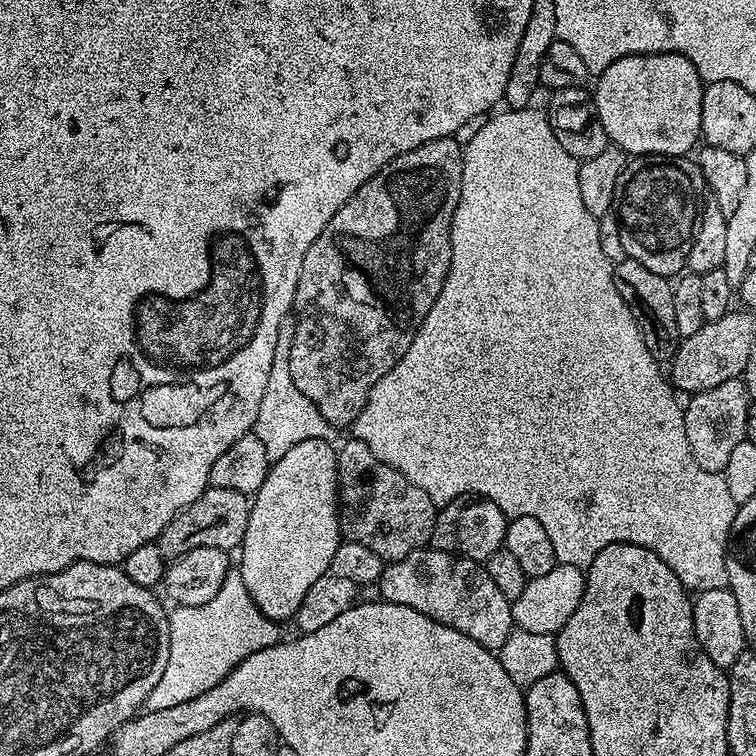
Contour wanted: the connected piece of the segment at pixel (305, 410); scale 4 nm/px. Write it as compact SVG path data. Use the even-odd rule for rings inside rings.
M285 322L278 334L278 346L274 350L274 366L270 366L270 382L266 382L266 394L262 394L262 406L258 406L258 418L254 434L258 442L268 449L288 451L298 442L307 439L327 440L334 432L333 425L326 422L314 402L294 386L294 378L290 376L290 350L292 339L296 333L296 325Z

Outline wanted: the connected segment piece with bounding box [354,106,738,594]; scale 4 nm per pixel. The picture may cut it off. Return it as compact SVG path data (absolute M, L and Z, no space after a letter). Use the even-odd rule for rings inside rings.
M529 106L524 109L497 111L495 114L489 115L484 121L482 130L479 130L478 134L475 134L474 138L470 139L470 142L464 148L462 194L458 198L458 206L454 210L454 218L452 219L452 229L450 230L452 257L450 258L448 277L442 286L442 294L438 294L430 314L426 314L422 326L416 332L416 337L410 346L410 350L406 350L406 354L402 359L380 379L374 386L374 390L370 390L370 398L354 425L355 439L366 442L366 446L370 446L370 450L374 450L376 457L382 462L386 462L386 466L398 470L406 478L410 478L410 482L414 482L414 486L426 490L426 494L430 494L430 498L437 506L450 504L459 501L461 498L483 498L494 502L494 506L501 508L505 516L509 518L513 516L533 516L538 518L538 522L542 522L550 542L554 542L554 550L558 554L564 554L564 552L595 554L611 544L637 544L654 554L658 554L658 558L662 558L662 562L666 562L666 566L670 566L670 570L674 570L674 574L680 579L682 586L688 589L689 593L699 594L706 590L725 587L728 582L728 571L726 570L728 535L732 529L738 506L734 502L734 498L730 498L730 490L726 487L724 475L719 472L702 470L702 466L698 466L698 462L694 462L694 454L690 450L690 442L686 438L684 408L682 404L676 401L678 396L670 383L669 377L665 373L664 376L660 373L660 368L662 368L661 361L656 360L654 354L650 354L650 350L646 350L642 330L638 326L630 306L626 306L622 294L618 294L618 286L614 282L614 274L612 273L614 265L611 260L606 258L606 254L602 254L602 242L598 238L600 225L597 217L592 216L590 210L586 210L585 204L582 203L582 194L578 190L580 165L570 154L566 154L566 150L562 150L562 142L554 134L547 115L543 111L535 112L534 109L535 107Z

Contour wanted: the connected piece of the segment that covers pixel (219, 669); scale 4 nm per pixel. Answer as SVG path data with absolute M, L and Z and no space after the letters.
M232 570L228 573L228 581L222 586L222 590L206 602L206 606L176 606L168 612L168 625L170 626L170 659L166 661L166 670L162 679L154 690L146 698L144 708L169 708L178 706L182 702L190 702L198 698L200 694L206 694L208 690L218 686L227 678L247 656L281 643L282 635L278 629L277 621L267 617L258 608L254 598L247 592L246 583L239 571Z

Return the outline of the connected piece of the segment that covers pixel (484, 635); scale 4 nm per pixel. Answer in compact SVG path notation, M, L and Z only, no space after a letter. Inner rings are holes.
M431 546L411 552L406 558L391 561L379 578L381 597L389 604L410 606L410 610L418 610L454 630L458 634L466 634L466 638L474 638L483 648L499 653L500 647L514 630L512 622L512 601L494 586L494 578L490 578L487 567L475 560L465 560L463 556L453 556L451 552L440 552Z

